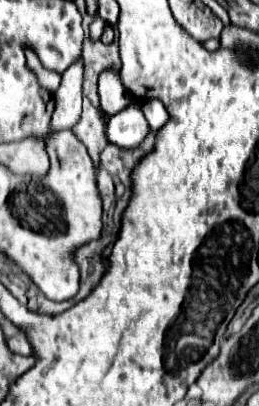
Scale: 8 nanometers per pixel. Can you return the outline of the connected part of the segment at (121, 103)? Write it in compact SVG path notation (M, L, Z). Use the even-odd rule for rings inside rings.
M110 67L110 69L102 71L98 77L98 99L100 99L102 113L112 117L112 115L116 115L116 111L126 109L134 97L124 89L119 70Z

